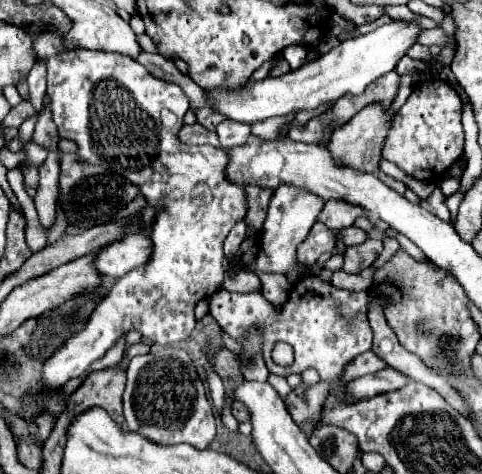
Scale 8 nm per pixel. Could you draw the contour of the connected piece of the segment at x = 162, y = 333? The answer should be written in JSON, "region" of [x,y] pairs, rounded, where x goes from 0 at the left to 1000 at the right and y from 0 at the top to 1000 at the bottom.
{"region":[[[108,55],[83,59],[66,72],[75,127],[95,135],[100,148],[100,219],[108,253],[120,270],[124,291],[141,291],[162,304],[158,325],[178,346],[199,346],[245,363],[274,388],[290,397],[290,409],[324,439],[324,464],[315,477],[315,536],[303,557],[270,570],[228,608],[228,620],[203,641],[183,684],[133,717],[104,755],[91,759],[87,776],[87,835],[104,835],[124,823],[141,802],[170,793],[191,764],[216,755],[216,747],[270,696],[295,705],[328,730],[365,726],[394,709],[402,696],[402,646],[411,633],[440,624],[465,586],[465,532],[461,515],[490,473],[494,460],[510,456],[510,409],[506,397],[477,388],[465,376],[465,350],[473,342],[469,316],[448,308],[390,308],[373,300],[369,281],[382,264],[382,243],[390,232],[390,207],[373,181],[340,173],[307,156],[307,148],[241,110],[195,110],[183,101],[141,101],[133,76]]]}

